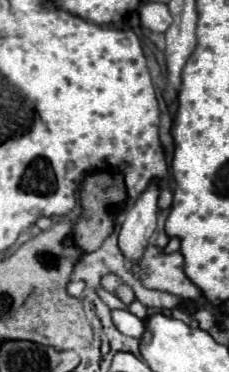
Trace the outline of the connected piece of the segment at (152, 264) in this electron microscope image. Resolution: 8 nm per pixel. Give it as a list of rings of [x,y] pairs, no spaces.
[[[147,246],[141,260],[131,266],[131,272],[137,274],[139,282],[145,288],[169,292],[179,298],[207,306],[207,298],[203,296],[203,292],[185,274],[181,252],[167,254],[159,246]]]

